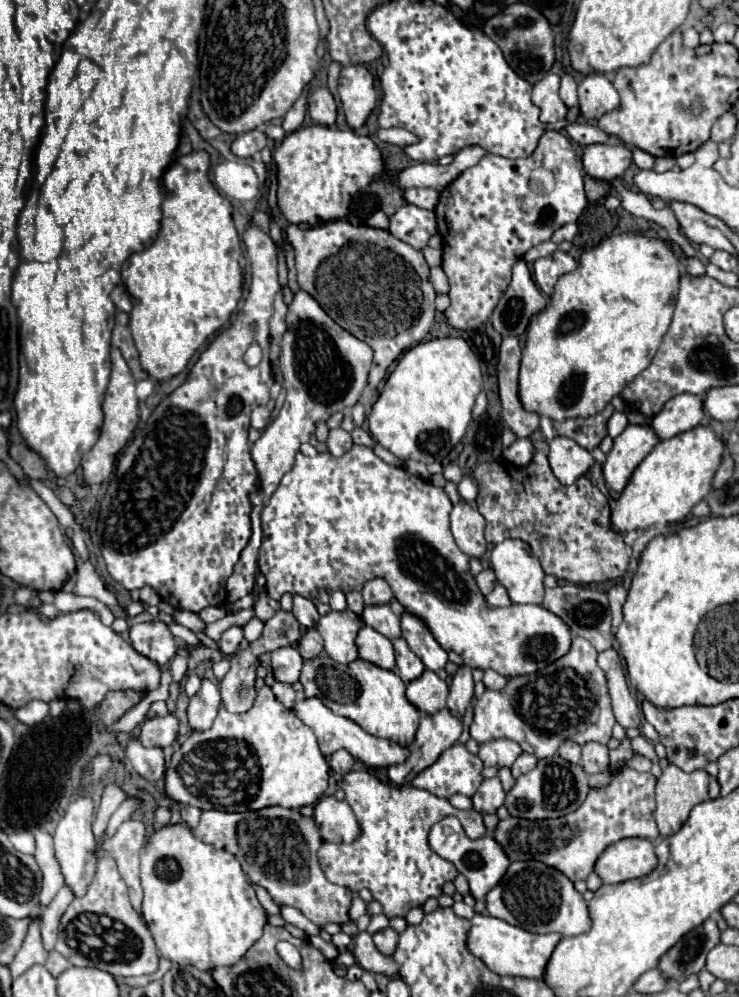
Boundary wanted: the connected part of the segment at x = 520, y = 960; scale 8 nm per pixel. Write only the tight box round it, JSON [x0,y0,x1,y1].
[468,914,562,980]

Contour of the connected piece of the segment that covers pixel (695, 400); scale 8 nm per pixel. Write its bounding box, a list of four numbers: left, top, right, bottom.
[652,394,702,440]

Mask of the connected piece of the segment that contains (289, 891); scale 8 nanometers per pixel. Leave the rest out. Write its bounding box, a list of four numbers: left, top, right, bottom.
[194,806,350,926]

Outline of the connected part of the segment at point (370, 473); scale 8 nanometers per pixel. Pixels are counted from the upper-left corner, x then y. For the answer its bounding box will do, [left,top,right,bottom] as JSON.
[258,446,572,678]

